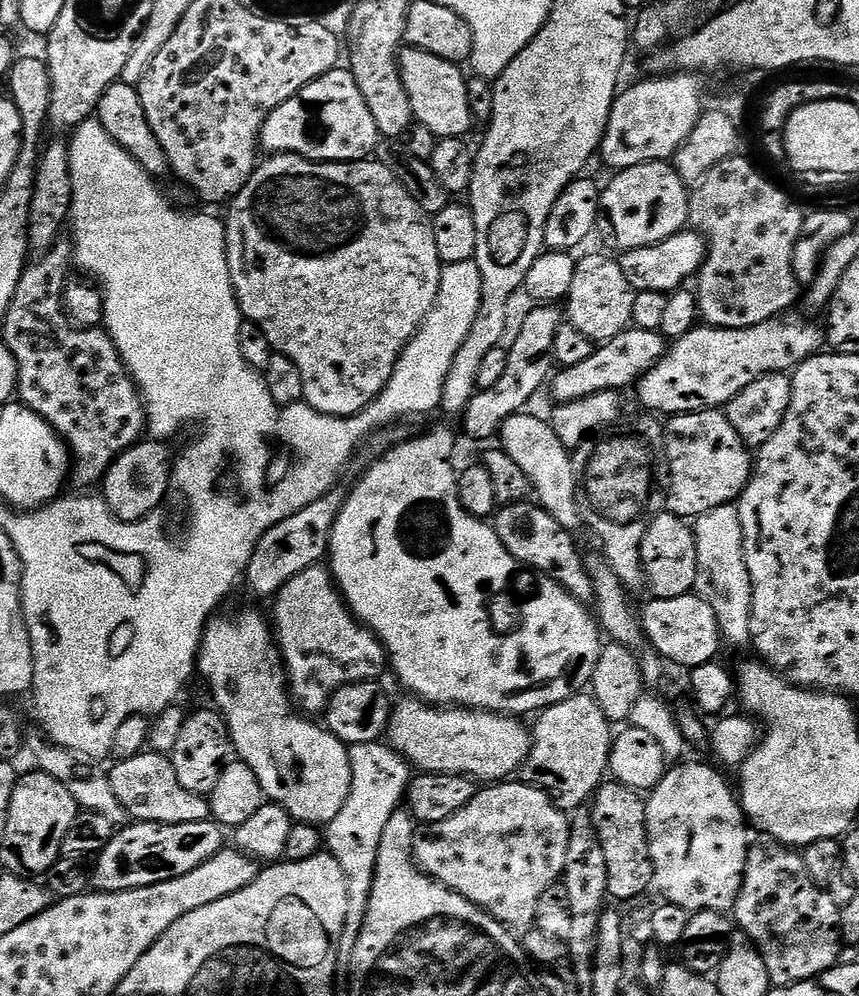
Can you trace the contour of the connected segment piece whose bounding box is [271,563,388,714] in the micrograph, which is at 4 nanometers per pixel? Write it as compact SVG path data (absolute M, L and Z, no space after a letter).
M323 563L302 570L302 574L294 574L294 578L276 593L274 603L276 609L271 619L284 658L290 695L305 713L323 713L336 689L354 682L379 681L384 668L386 672L388 653L384 645L376 633L361 624L348 609L331 571Z

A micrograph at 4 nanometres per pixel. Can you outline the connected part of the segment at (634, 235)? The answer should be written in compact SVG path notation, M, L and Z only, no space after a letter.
M653 162L622 168L600 193L602 228L612 235L617 249L654 246L674 234L685 231L688 224L689 189L675 167L668 162Z

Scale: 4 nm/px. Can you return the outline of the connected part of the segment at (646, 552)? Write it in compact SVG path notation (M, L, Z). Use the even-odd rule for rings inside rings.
M667 510L661 512L661 516L654 517L653 515L648 520L646 538L642 538L642 562L646 588L647 591L652 591L651 595L657 600L689 595L696 587L696 575L698 574L698 546L693 525L683 516L676 516Z

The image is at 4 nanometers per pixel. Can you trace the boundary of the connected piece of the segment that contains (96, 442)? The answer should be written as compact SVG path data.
M57 242L52 245L46 252L41 252L25 267L22 278L18 282L18 290L14 290L14 298L10 302L10 310L6 310L6 318L2 322L4 328L4 336L2 343L10 350L10 354L14 354L16 365L18 366L18 382L16 390L19 399L30 410L37 412L42 418L49 422L50 426L67 444L71 453L71 463L74 467L71 469L71 479L81 484L81 489L88 490L91 484L99 485L103 481L104 476L108 472L108 468L125 450L134 447L142 440L148 426L148 414L143 396L140 395L139 388L132 380L132 375L128 372L128 368L124 365L124 359L120 357L118 346L110 338L110 334L103 327L99 328L78 328L68 318L67 311L64 306L64 289L70 283L68 271L74 268L74 248L71 243Z

